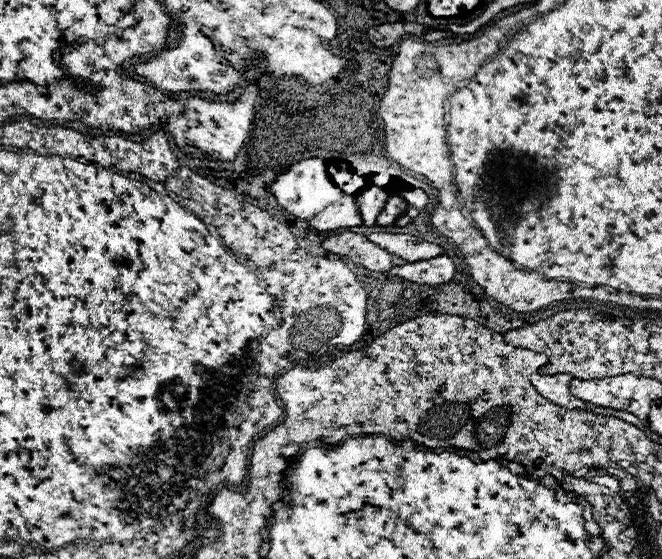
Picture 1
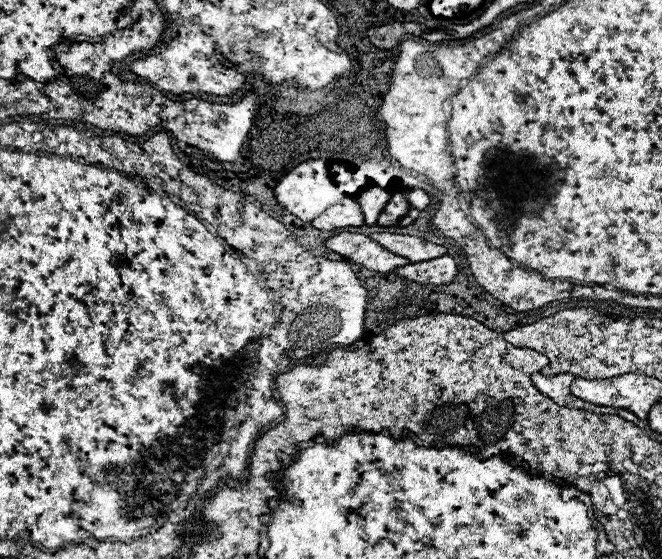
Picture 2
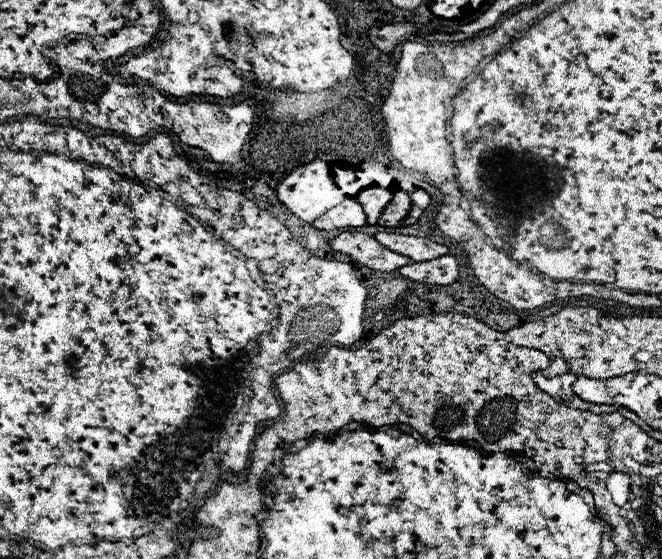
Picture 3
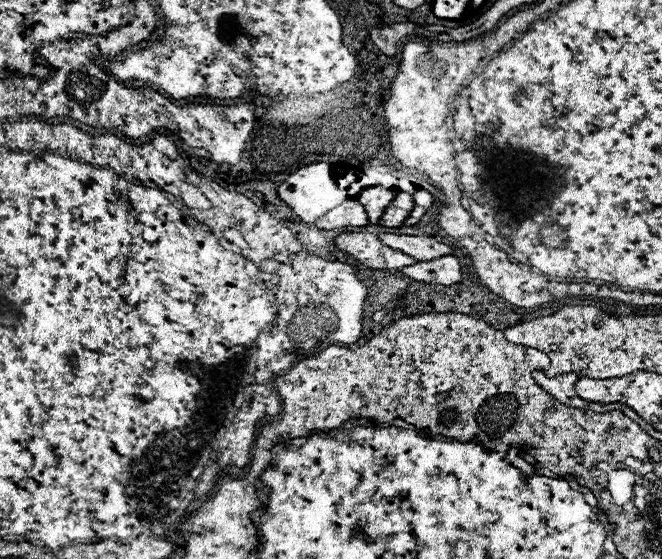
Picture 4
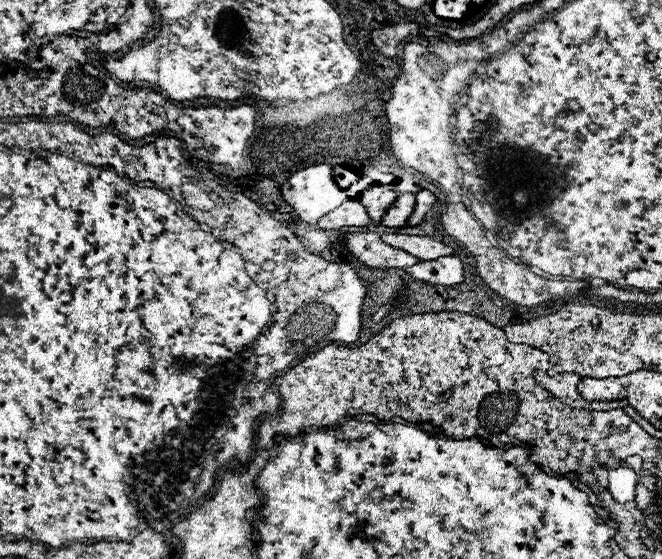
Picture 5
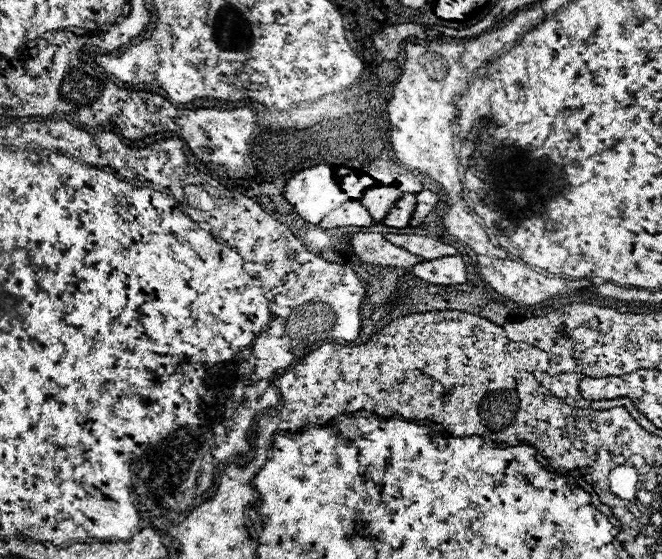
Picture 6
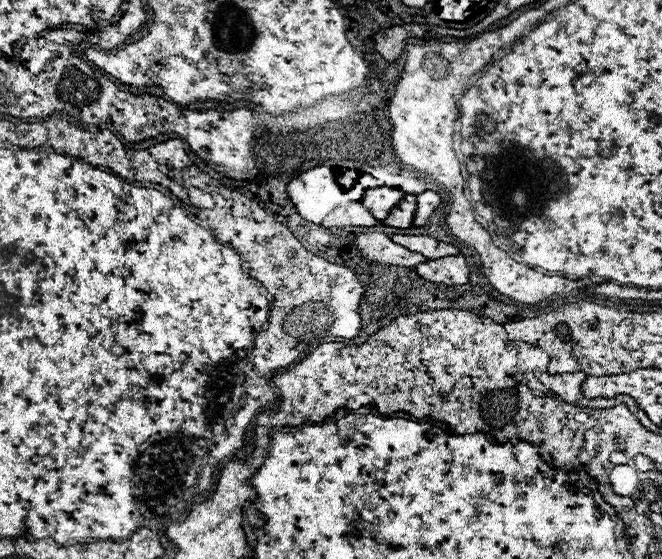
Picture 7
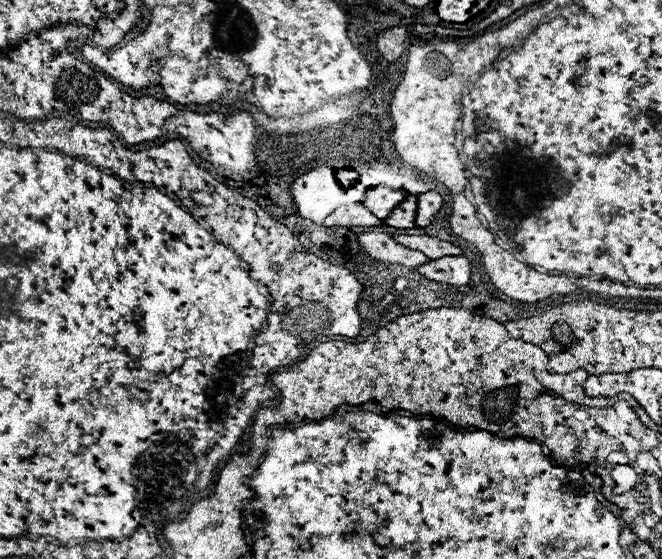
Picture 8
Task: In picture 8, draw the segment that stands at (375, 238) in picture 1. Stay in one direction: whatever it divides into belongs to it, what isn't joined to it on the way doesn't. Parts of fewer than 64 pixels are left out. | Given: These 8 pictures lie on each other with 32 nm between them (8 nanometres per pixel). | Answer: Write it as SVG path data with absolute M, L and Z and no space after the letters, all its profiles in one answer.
M394 236L394 240L398 240L398 244L410 248L410 250L418 250L418 252L430 256L430 260L440 258L440 256L448 256L448 252L452 256L462 254L462 250L458 246L438 240L434 236Z

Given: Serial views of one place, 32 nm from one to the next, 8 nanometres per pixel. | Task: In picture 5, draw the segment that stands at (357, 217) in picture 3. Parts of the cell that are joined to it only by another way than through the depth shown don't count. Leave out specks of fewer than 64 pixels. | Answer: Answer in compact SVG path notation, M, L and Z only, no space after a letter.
M346 200L342 206L338 206L334 212L328 212L318 220L318 228L322 230L338 230L344 226L368 226L370 216L366 208L358 200Z

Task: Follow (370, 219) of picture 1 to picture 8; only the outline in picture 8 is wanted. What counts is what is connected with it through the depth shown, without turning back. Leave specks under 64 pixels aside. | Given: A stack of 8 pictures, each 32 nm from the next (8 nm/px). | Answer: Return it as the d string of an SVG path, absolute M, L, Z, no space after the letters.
M376 186L376 188L370 188L366 192L366 200L362 204L370 212L374 212L376 218L386 220L386 216L402 202L402 198L406 198L406 194L402 190L394 190L394 188L386 188L386 186Z

